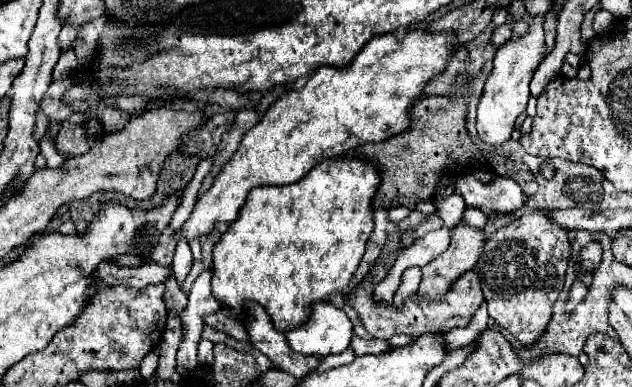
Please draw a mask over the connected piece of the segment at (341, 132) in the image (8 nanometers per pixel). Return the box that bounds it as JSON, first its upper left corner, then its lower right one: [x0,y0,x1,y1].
[176,27,456,241]

